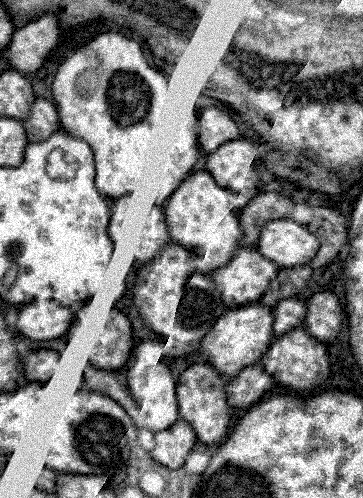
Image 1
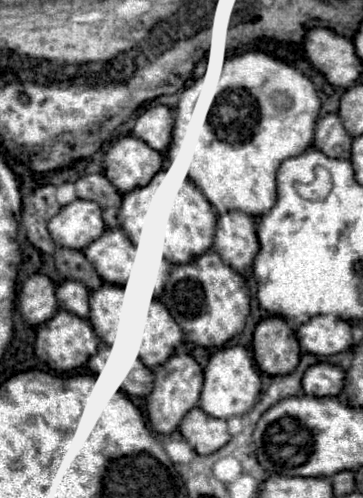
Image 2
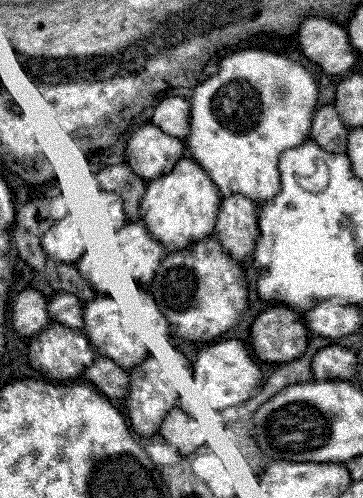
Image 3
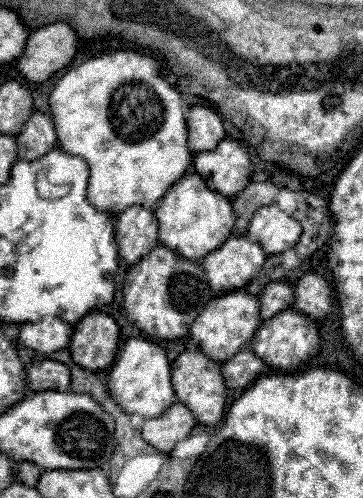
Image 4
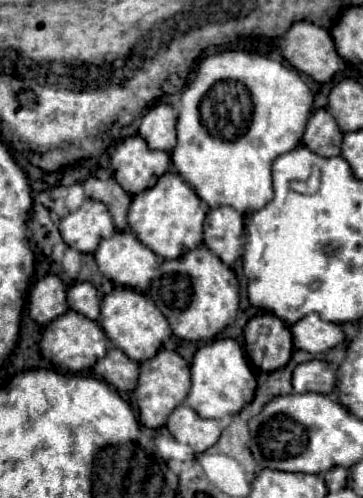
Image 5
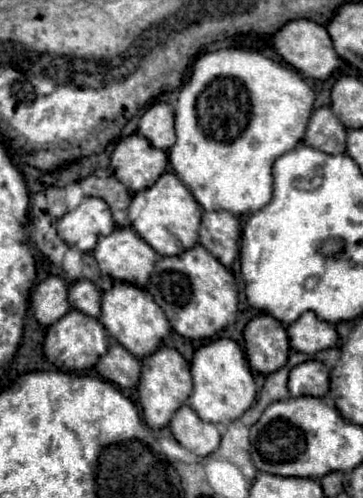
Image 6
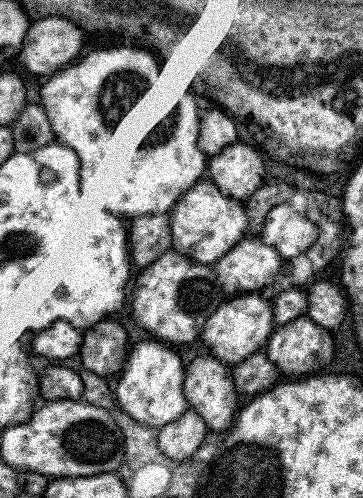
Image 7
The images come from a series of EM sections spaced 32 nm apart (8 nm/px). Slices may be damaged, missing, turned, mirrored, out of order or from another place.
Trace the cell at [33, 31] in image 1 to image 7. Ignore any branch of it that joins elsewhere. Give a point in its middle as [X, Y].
[50, 42]

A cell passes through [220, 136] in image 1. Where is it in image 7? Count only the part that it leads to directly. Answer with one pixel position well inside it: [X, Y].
[216, 129]

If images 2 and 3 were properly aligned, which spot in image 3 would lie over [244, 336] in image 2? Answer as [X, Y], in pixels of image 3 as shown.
[239, 330]

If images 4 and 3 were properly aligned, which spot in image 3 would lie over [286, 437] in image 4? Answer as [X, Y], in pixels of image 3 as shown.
[71, 441]

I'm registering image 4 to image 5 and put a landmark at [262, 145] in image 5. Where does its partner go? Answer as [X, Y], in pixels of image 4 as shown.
[98, 146]

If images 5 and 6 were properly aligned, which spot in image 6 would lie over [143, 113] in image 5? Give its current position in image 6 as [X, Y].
[142, 112]

